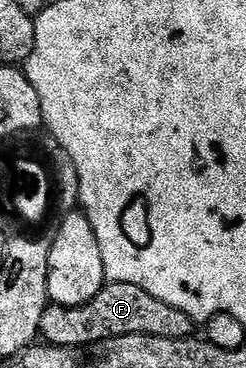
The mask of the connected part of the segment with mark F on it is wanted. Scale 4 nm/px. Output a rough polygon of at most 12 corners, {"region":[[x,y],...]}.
{"region":[[136,284],[49,305],[41,337],[71,348],[129,334],[191,337],[196,323]]}

